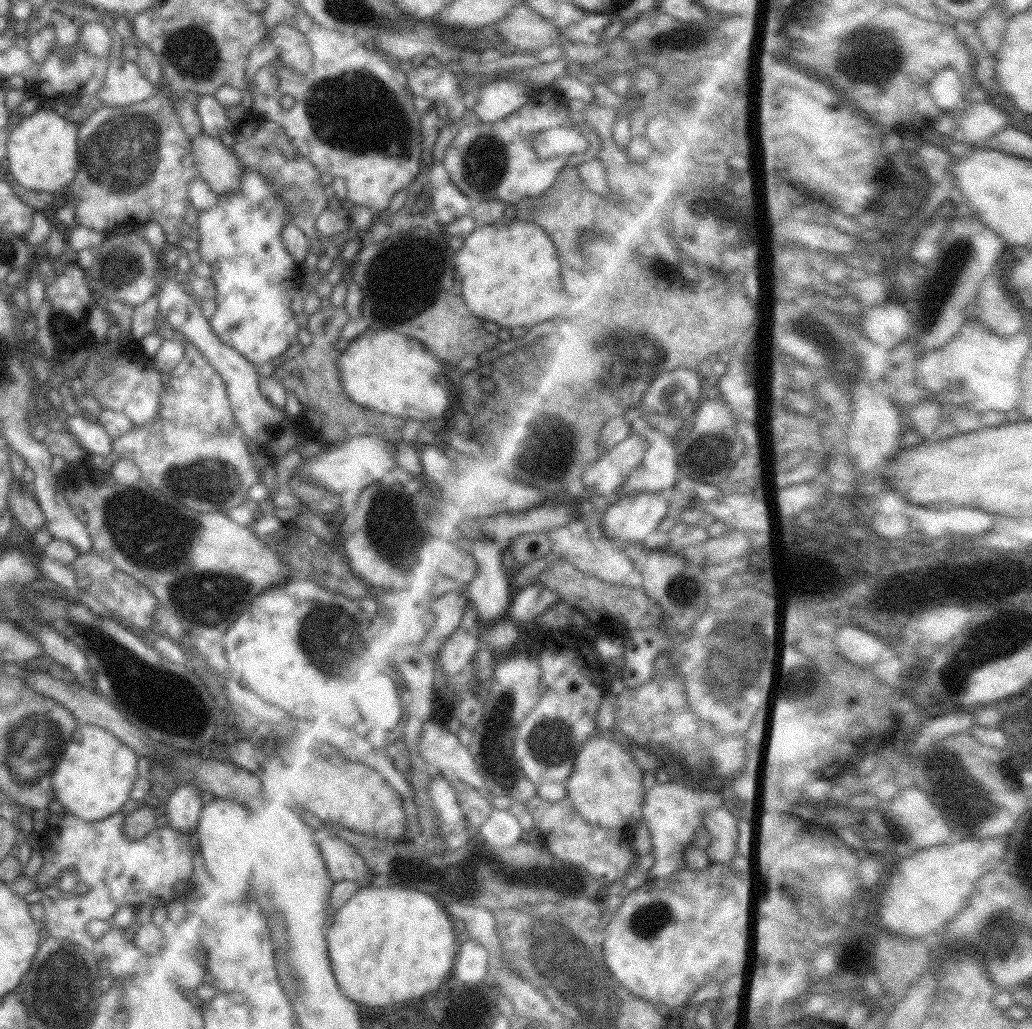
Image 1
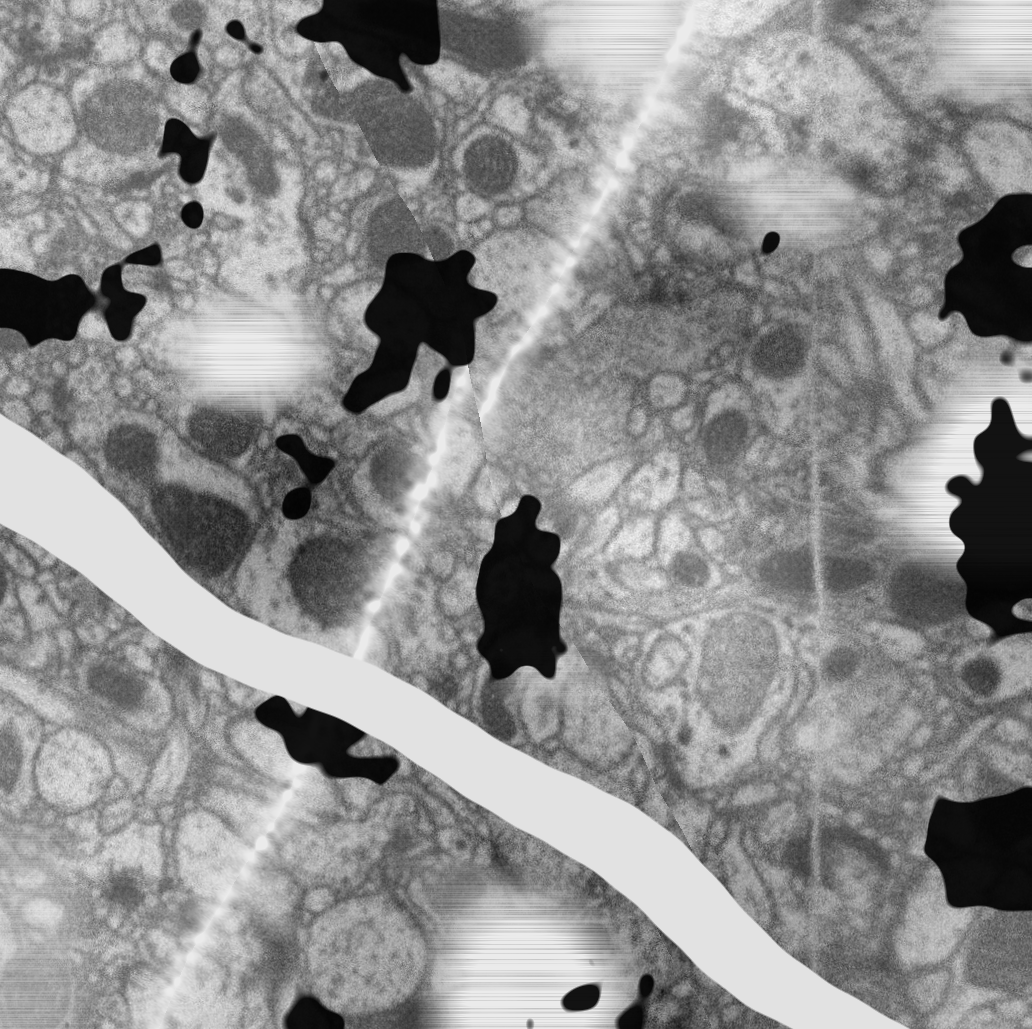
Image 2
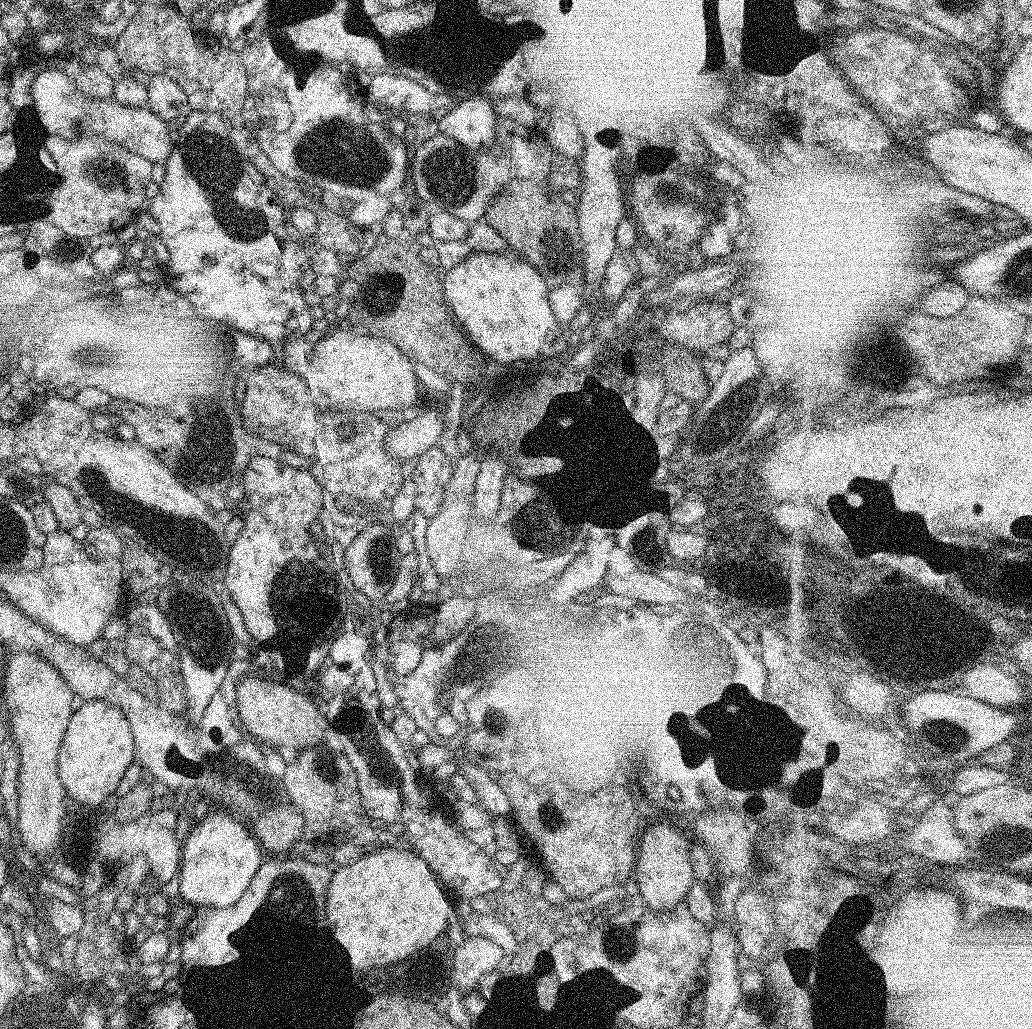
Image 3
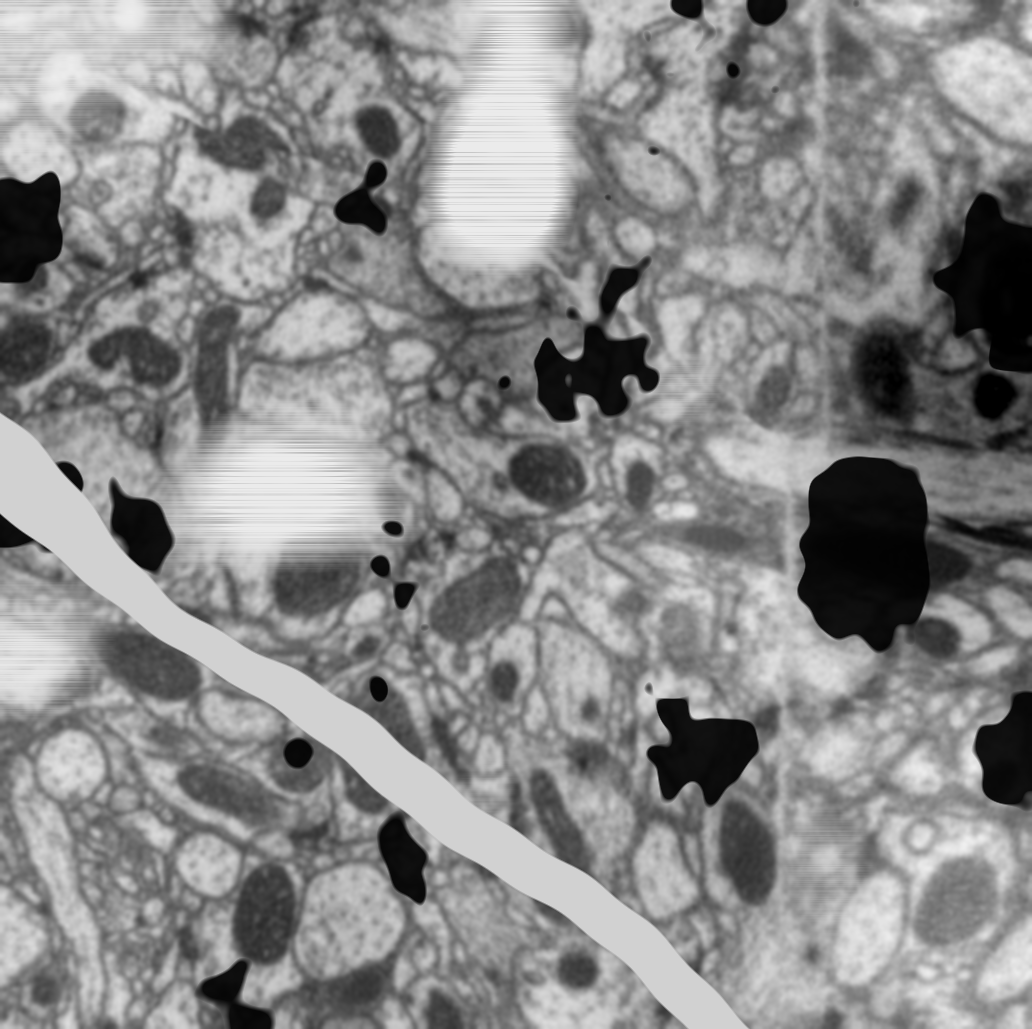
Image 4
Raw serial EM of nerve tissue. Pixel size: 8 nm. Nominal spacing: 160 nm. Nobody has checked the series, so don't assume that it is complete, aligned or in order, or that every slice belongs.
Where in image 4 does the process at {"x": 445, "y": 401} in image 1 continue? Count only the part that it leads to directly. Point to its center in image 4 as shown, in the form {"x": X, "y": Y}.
{"x": 318, "y": 322}

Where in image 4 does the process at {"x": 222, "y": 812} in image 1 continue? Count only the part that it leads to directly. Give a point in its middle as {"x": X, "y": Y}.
{"x": 209, "y": 866}

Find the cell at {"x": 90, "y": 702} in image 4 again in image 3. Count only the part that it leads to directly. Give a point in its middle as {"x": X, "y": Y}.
{"x": 150, "y": 616}

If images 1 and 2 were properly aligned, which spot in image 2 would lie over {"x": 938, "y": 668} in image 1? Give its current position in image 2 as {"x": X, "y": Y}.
{"x": 985, "y": 654}

